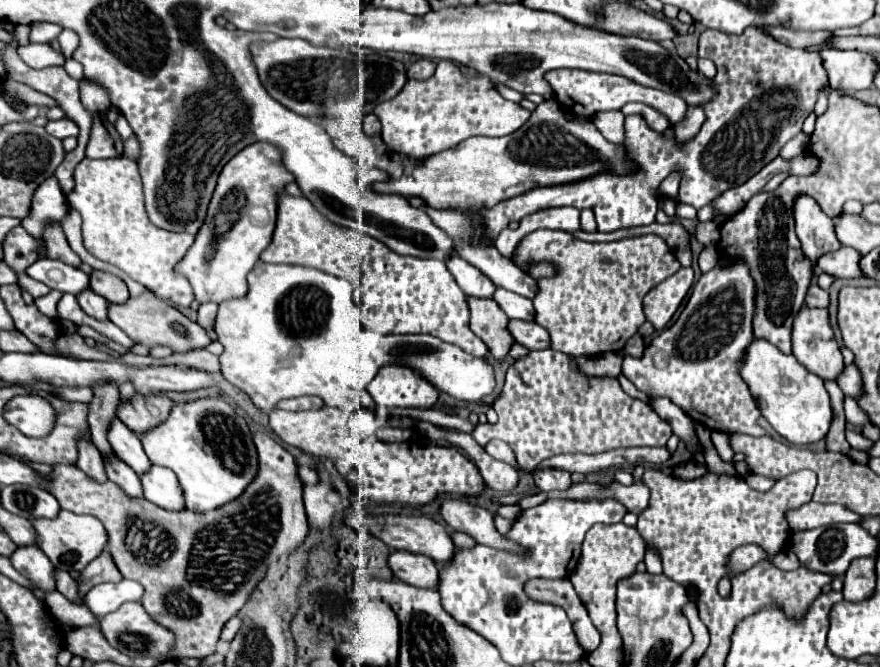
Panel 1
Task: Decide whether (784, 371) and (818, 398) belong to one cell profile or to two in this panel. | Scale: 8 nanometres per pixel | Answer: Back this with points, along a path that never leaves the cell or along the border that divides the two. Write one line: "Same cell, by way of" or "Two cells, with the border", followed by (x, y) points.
Same cell, by way of (801, 383)

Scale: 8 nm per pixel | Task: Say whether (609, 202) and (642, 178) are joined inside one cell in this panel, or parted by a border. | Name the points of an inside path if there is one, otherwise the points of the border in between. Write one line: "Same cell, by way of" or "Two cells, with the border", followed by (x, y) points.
Same cell, by way of (618, 201), (622, 184)

